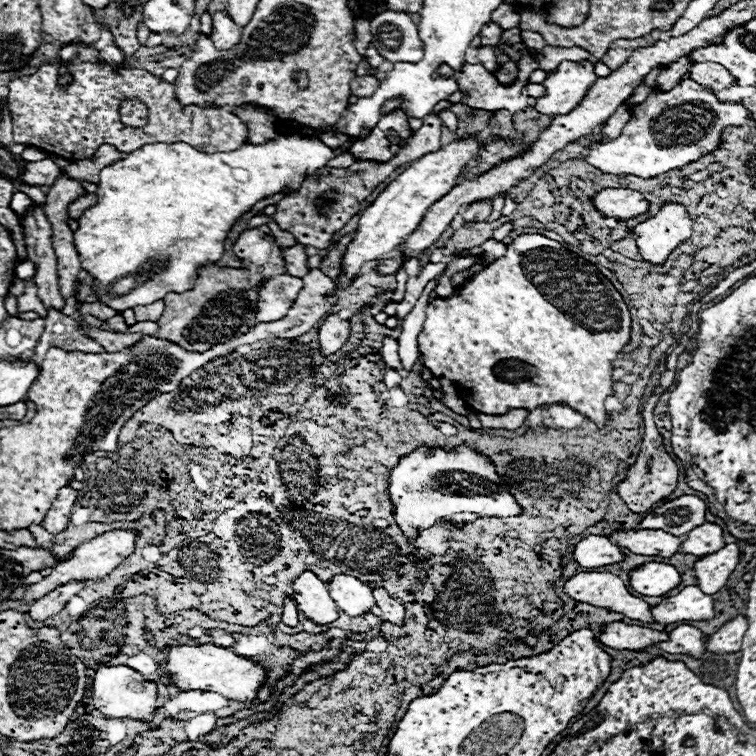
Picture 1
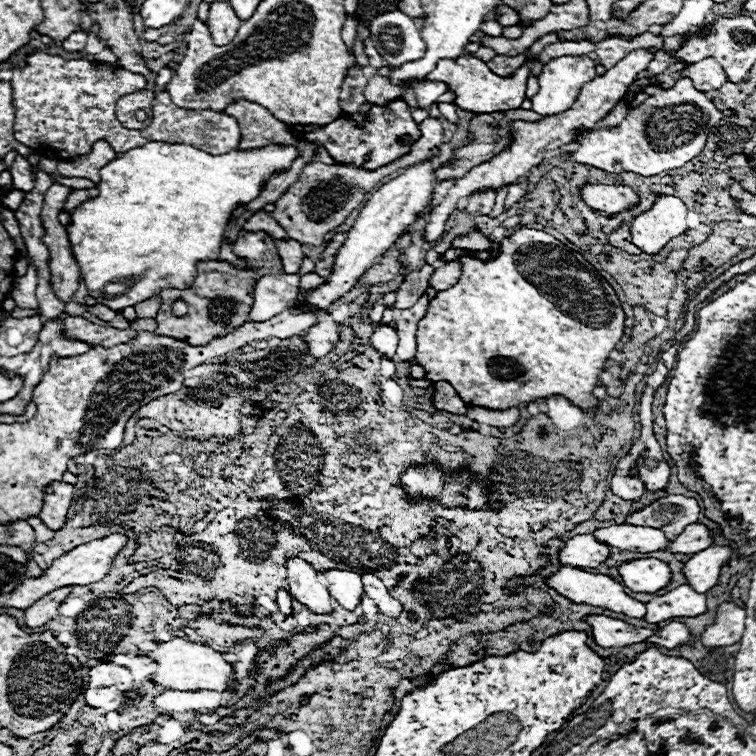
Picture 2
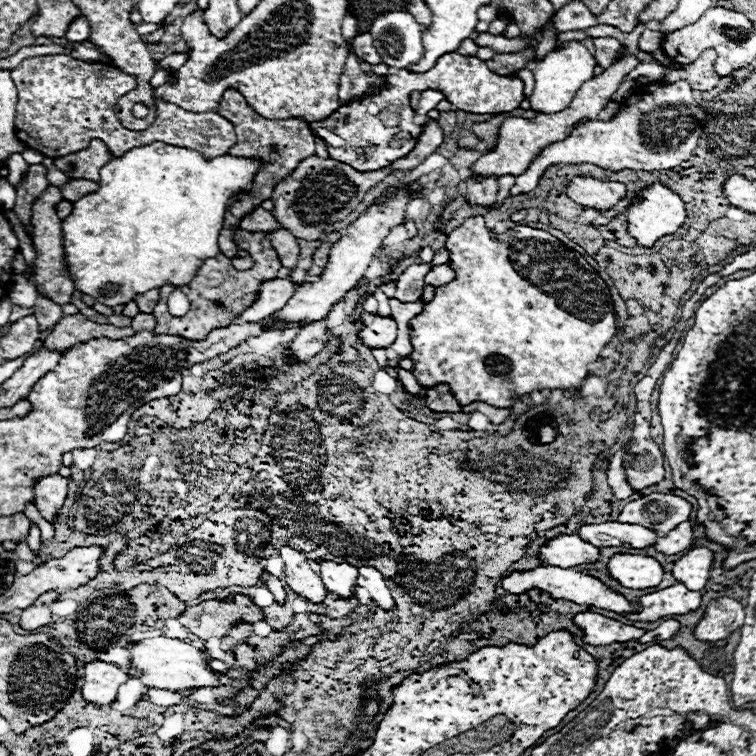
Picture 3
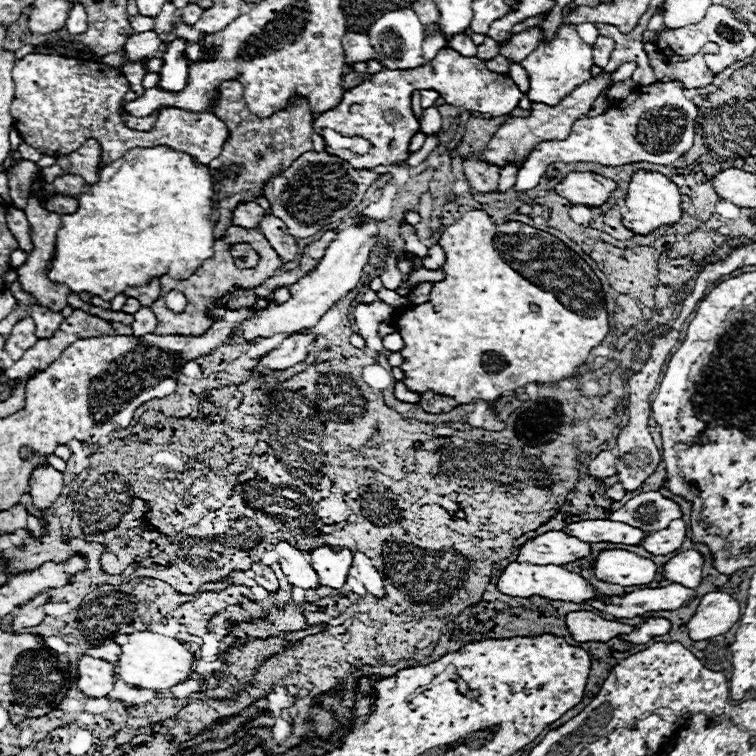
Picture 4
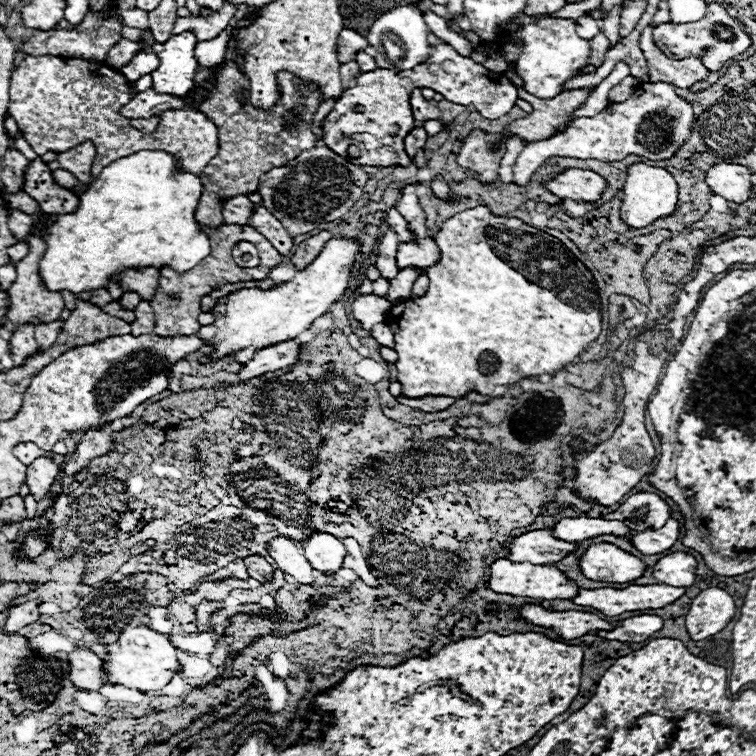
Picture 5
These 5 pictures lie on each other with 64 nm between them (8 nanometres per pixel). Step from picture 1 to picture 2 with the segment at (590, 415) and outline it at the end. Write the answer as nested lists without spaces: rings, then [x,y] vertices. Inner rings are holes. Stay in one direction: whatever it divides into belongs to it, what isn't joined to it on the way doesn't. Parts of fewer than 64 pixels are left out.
[[[522,228],[508,238],[502,238],[500,256],[486,264],[476,258],[470,258],[470,256],[462,256],[458,260],[462,260],[462,264],[464,264],[460,280],[452,288],[438,292],[436,298],[430,300],[426,316],[418,324],[418,332],[416,332],[418,352],[416,352],[414,362],[426,370],[426,378],[434,380],[434,382],[438,382],[438,380],[450,382],[454,386],[454,390],[458,392],[458,396],[468,406],[480,406],[480,408],[488,408],[488,410],[508,410],[508,408],[514,408],[520,404],[530,404],[530,402],[536,402],[538,398],[550,398],[556,394],[564,396],[566,400],[576,404],[580,410],[596,410],[598,398],[594,396],[594,388],[600,382],[598,376],[604,372],[604,362],[608,360],[610,352],[616,348],[620,338],[624,336],[624,320],[626,320],[624,308],[622,308],[614,288],[606,282],[606,278],[590,262],[586,262],[582,258],[582,254],[566,248],[554,236],[550,236],[542,230],[532,230],[532,228]]]

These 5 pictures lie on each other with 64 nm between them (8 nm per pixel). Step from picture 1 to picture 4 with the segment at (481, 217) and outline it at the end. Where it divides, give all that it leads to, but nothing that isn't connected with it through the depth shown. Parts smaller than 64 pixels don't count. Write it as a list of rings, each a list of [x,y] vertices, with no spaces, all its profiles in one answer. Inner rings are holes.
[[[480,158],[466,160],[462,166],[474,194],[490,194],[498,190],[498,168],[484,164]]]

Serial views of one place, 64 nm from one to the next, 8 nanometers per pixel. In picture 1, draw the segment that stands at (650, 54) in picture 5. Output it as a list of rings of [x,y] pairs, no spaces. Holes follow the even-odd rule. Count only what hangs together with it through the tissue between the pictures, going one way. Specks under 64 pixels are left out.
[[[696,62],[690,68],[690,78],[698,80],[698,84],[710,90],[724,90],[736,84],[734,76],[716,62]]]

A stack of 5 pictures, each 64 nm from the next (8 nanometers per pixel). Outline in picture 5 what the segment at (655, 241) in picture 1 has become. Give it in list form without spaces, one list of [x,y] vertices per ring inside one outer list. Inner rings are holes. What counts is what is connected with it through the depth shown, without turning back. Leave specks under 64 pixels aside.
[[[634,164],[628,168],[628,178],[622,192],[624,200],[622,200],[620,218],[630,228],[646,228],[658,218],[670,216],[674,214],[678,204],[678,184],[674,182],[674,178],[664,168],[654,168],[646,164]]]

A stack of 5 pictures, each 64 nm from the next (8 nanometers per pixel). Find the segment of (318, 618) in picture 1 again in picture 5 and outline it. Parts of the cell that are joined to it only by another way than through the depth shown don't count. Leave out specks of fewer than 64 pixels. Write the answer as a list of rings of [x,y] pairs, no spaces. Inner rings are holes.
[[[272,538],[268,542],[268,554],[276,560],[276,564],[280,566],[282,572],[286,572],[288,576],[292,576],[298,584],[312,584],[314,582],[314,570],[310,566],[310,562],[304,556],[304,550],[288,540],[288,538]]]

